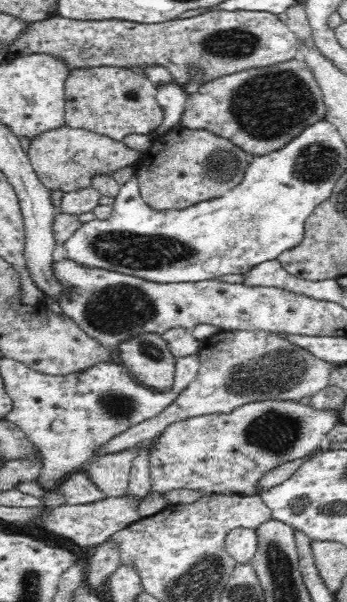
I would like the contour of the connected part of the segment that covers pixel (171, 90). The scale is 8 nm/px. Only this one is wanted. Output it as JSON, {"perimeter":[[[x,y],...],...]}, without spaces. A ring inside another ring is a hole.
{"perimeter":[[[172,81],[157,88],[157,101],[163,110],[161,125],[153,132],[158,137],[180,125],[185,111],[188,94],[179,84]]]}

